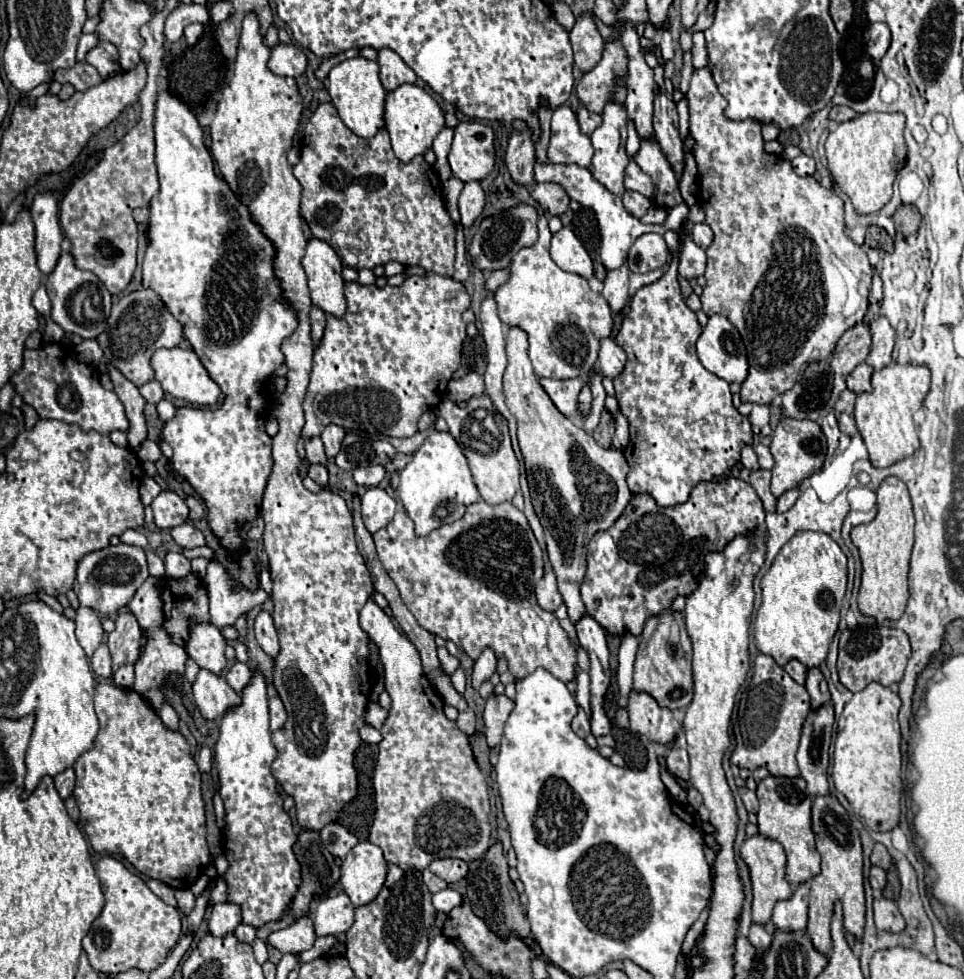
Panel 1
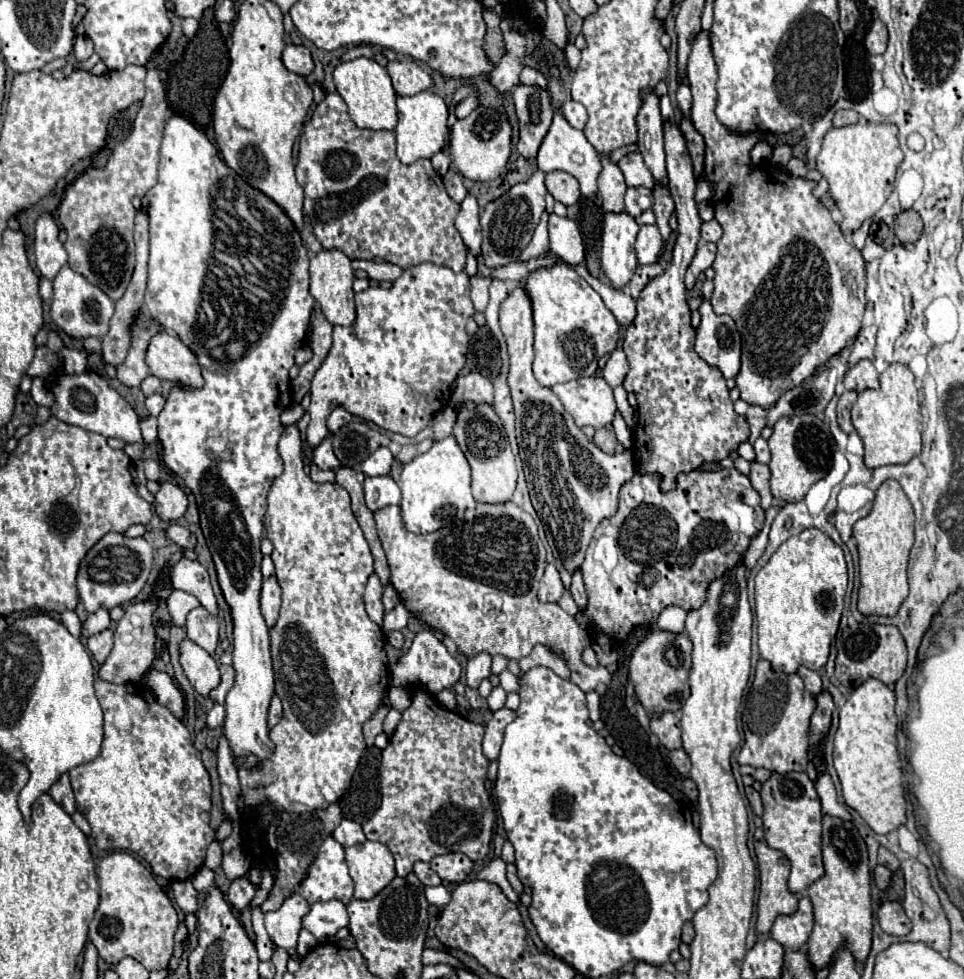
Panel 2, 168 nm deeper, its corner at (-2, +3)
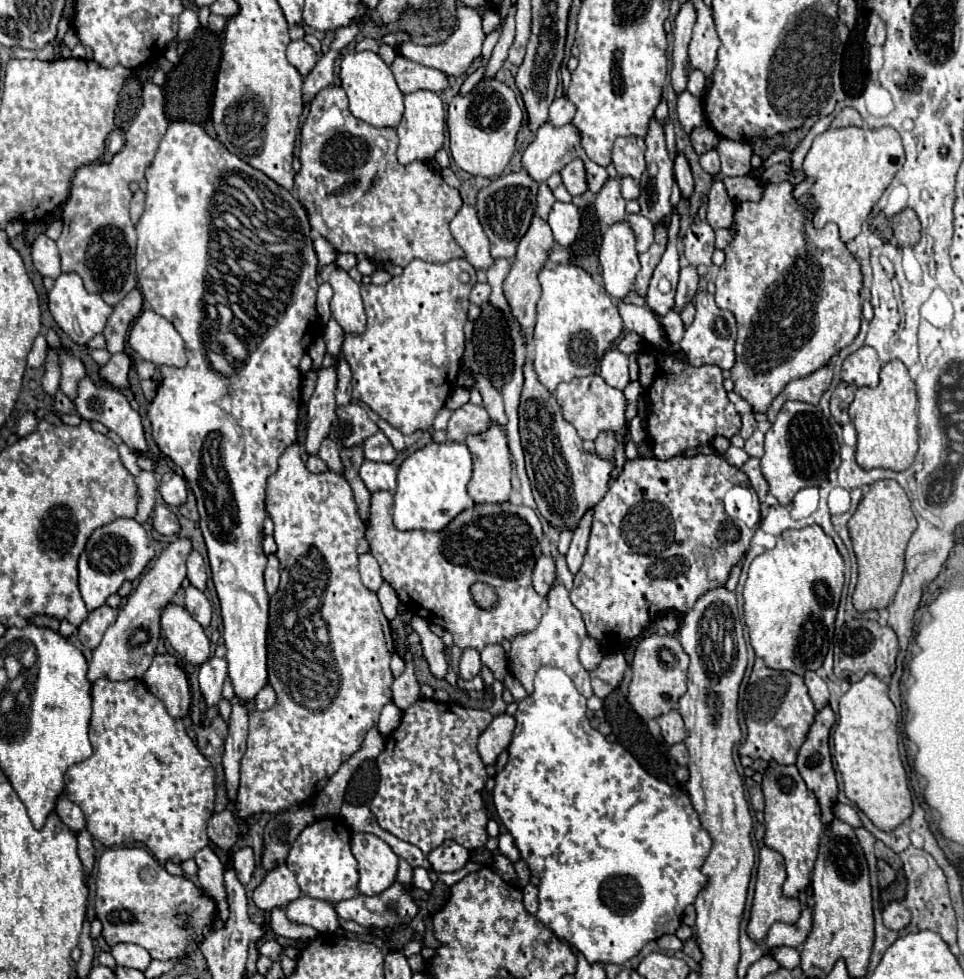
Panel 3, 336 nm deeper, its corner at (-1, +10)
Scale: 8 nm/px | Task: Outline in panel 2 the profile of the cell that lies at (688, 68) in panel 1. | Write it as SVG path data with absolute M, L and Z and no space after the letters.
M679 86L677 90L677 102L679 102L679 108L685 116L689 116L689 108L691 108L691 90L689 86Z

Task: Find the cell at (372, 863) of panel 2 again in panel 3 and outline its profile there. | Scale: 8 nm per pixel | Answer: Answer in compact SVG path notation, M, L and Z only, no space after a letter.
M354 833L350 845L360 865L360 893L378 895L386 891L396 881L398 855L380 837L370 833Z

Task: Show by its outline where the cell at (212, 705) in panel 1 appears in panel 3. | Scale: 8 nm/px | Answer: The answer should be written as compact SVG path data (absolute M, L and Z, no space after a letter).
M168 603L160 613L160 627L166 639L192 665L202 665L210 657L210 639L202 625L186 611L186 607Z

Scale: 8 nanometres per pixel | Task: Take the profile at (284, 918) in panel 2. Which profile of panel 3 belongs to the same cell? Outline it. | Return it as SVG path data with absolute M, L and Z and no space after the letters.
M278 865L268 871L262 883L254 889L254 903L262 911L272 911L274 907L286 907L288 901L300 897L300 887L296 883L294 873L286 865Z

